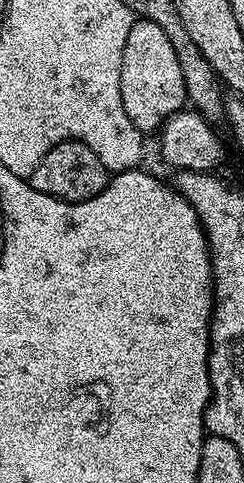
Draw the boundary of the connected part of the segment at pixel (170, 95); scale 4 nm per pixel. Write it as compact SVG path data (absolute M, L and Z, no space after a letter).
M141 19L130 26L126 50L122 50L120 89L122 106L141 134L160 130L165 120L185 107L188 95L182 66L178 66L178 54L174 54L174 46L170 46L170 38L166 38L162 26L154 26L154 22Z

